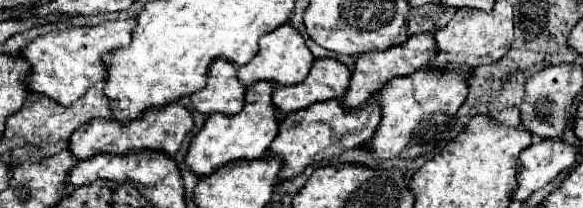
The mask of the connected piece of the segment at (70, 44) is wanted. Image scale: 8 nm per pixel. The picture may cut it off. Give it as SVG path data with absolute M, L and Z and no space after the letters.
M130 17L124 21L102 21L98 25L72 27L36 37L20 53L20 57L24 57L32 69L32 73L26 79L28 91L42 93L60 105L72 105L78 97L86 93L90 85L106 77L106 67L100 57L108 51L130 45L134 25L136 25L136 17Z

